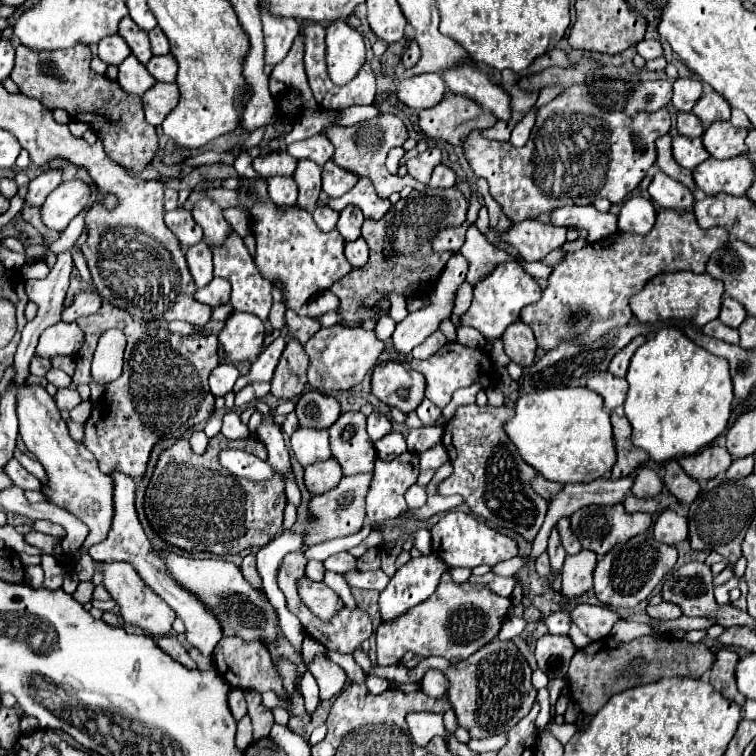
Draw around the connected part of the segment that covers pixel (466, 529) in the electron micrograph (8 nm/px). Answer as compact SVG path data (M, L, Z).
M457 510L447 512L431 528L431 536L433 536L433 554L437 558L441 558L449 568L453 568L453 566L475 568L479 564L495 566L495 564L499 564L503 560L509 560L509 558L517 556L517 544L515 544L515 540L511 540L509 536L503 536L503 534L491 530L487 524L479 522L471 514L457 512Z

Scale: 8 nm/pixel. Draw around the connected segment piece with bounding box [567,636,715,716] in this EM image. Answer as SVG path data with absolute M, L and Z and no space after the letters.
M641 636L631 642L615 642L611 638L599 640L583 650L577 650L577 654L571 658L571 666L567 672L571 700L577 702L585 714L593 716L617 692L671 676L701 678L711 670L713 660L715 654L711 654L705 644L691 644L679 638L653 640L651 636Z

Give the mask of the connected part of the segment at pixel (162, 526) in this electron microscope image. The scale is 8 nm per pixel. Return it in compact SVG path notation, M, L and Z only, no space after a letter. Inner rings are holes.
M223 434L211 438L209 450L203 456L193 454L189 448L189 442L185 438L177 440L173 446L165 448L159 454L159 460L155 464L151 482L145 490L145 514L147 520L169 546L181 548L185 552L211 552L217 556L225 554L239 554L245 548L259 548L271 542L279 532L283 524L283 508L285 508L285 482L277 474L277 478L271 478L269 482L249 482L247 478L237 478L229 474L219 464L219 452L223 448L239 448L255 456L267 456L265 446L257 438L243 438L243 440L229 440Z

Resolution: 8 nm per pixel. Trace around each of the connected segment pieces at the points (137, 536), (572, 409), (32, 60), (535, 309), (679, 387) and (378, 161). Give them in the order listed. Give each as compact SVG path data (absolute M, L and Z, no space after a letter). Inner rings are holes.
M111 474L115 490L113 490L113 508L115 508L115 516L113 516L111 530L103 542L99 542L97 546L91 546L87 552L95 562L129 562L135 566L135 570L139 572L139 576L153 588L153 592L157 592L185 622L187 628L187 640L191 646L197 646L201 650L201 654L211 656L215 644L221 640L223 630L221 630L221 622L217 620L217 616L197 598L193 596L193 592L185 590L167 570L165 562L157 556L157 552L151 548L137 512L135 512L135 480L127 478L127 474Z
M549 388L521 396L515 402L515 416L509 424L505 422L505 434L517 446L521 458L553 482L593 482L609 472L615 462L609 412L589 388Z
M85 44L49 52L37 52L27 50L25 46L17 46L17 58L15 68L11 72L11 80L19 86L23 94L39 98L49 110L63 108L71 118L87 124L105 144L105 152L123 168L143 172L143 168L151 164L157 156L159 140L155 128L145 122L141 98L125 94L119 82L95 74L89 68L89 60L91 50Z
M659 208L655 226L645 236L617 232L601 242L587 244L577 252L569 252L565 260L553 268L541 300L521 310L521 320L531 326L535 338L545 350L553 350L561 340L591 344L611 328L629 324L633 318L629 298L637 294L647 280L661 272L705 272L705 264L711 254L727 240L729 232L725 228L699 228L693 212ZM533 318L553 318L553 322L559 324L541 330L543 326Z
M673 326L661 328L655 336L637 348L628 368L627 382L629 390L625 400L625 416L633 426L633 444L649 452L655 462L671 460L677 454L695 454L703 446L711 444L729 422L733 384L727 362L699 348Z
M377 114L375 118L359 122L355 126L347 126L347 128L329 126L329 128L323 130L323 134L335 146L333 162L343 170L349 170L349 172L353 172L357 176L369 178L373 182L375 190L377 190L377 196L389 198L393 192L401 192L405 186L411 186L411 188L421 192L426 189L427 185L413 180L410 175L393 176L385 168L385 158L387 158L389 150L395 148L395 146L403 146L403 142L407 140L407 130L405 130L401 118L397 118L393 114Z

